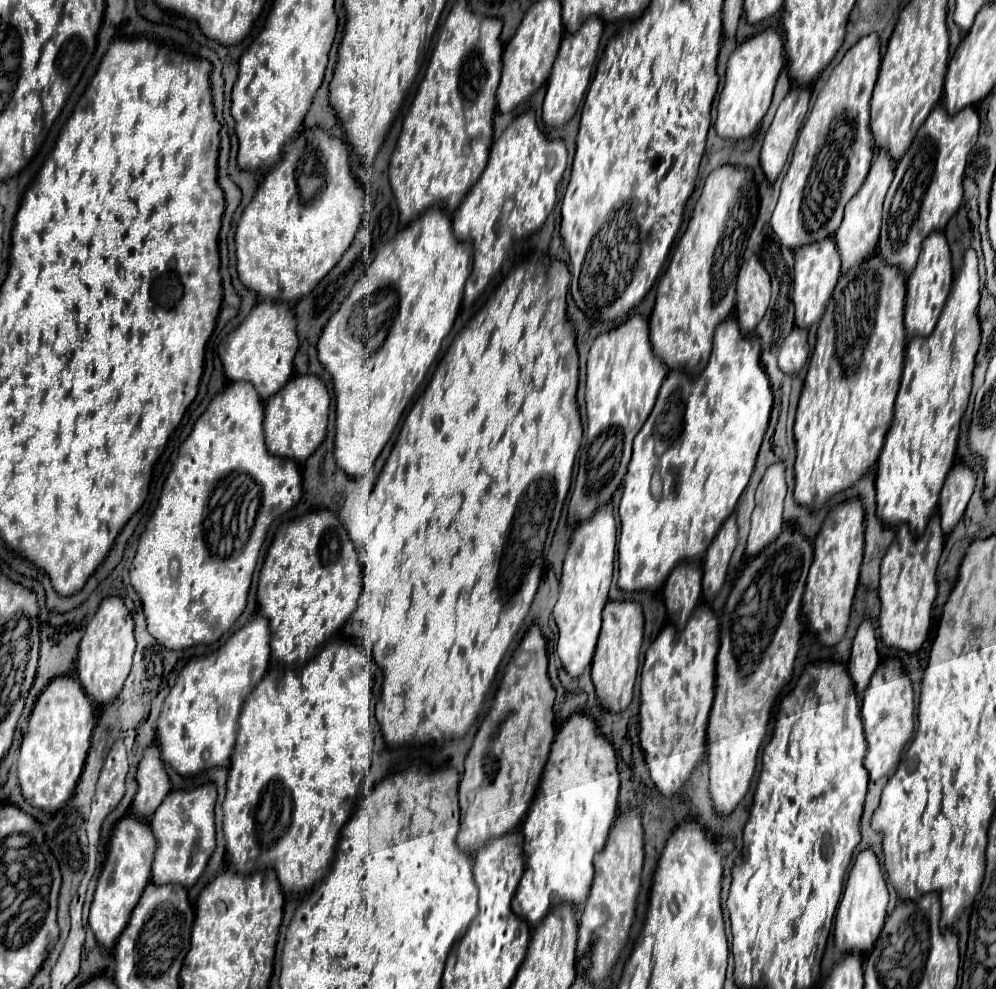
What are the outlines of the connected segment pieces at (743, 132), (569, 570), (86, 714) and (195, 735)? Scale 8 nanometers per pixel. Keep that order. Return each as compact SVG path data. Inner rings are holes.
M767 28L747 38L745 42L737 44L737 48L731 52L727 60L725 86L717 104L715 130L721 138L737 140L737 138L747 138L755 132L755 128L759 126L771 104L773 88L783 68L783 54L785 54L783 38L773 28Z
M601 506L601 510L593 514L593 518L581 522L571 534L569 550L565 554L563 572L559 580L559 600L553 608L553 620L559 628L557 656L561 658L563 668L571 678L581 676L581 672L591 666L601 628L601 610L607 602L607 592L613 578L615 540L617 526L613 520L611 506Z
M71 676L53 678L35 702L17 760L19 786L31 806L55 812L71 798L87 758L93 726L93 704L81 690L81 684Z
M257 614L249 624L231 634L215 652L189 660L179 672L157 722L161 756L179 774L199 774L201 770L225 766L229 762L235 746L239 708L269 666L269 642L269 620Z

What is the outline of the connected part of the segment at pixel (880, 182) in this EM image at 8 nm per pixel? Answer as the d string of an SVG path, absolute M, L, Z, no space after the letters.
M879 148L873 156L871 170L861 186L861 190L855 194L855 198L845 206L845 216L841 226L835 232L835 244L841 254L843 262L843 272L847 272L851 266L861 264L877 246L879 240L879 228L881 228L881 208L883 208L883 198L889 190L889 184L893 180L893 170L895 170L895 160L887 154L885 148Z

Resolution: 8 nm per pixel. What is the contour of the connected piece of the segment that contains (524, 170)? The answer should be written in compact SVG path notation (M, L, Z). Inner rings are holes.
M527 110L523 114L519 114L507 128L505 132L499 136L499 140L495 140L491 154L489 154L489 162L485 172L481 174L481 178L477 180L477 184L469 190L469 194L463 198L463 202L459 204L455 216L453 216L453 232L457 240L471 240L473 242L473 272L465 284L465 296L463 302L465 306L471 306L485 290L485 286L489 284L489 280L499 272L503 260L507 258L507 252L513 244L515 238L523 238L527 234L537 232L545 218L551 214L553 206L555 206L555 198L557 198L557 184L565 172L567 166L567 148L565 142L561 140L549 140L535 122L535 112ZM505 202L511 202L513 208L511 212L505 212Z

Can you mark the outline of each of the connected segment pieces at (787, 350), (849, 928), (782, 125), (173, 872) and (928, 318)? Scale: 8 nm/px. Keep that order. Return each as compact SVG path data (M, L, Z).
M793 328L793 334L789 334L789 338L785 338L779 348L777 364L785 374L793 374L807 364L809 352L811 348L807 344L807 330Z
M865 848L855 858L855 864L845 884L843 898L835 914L835 946L845 954L871 952L887 918L887 902L889 902L889 892L879 868L879 860L871 848Z
M793 86L777 108L777 114L765 134L759 156L763 172L769 182L775 182L797 140L799 128L807 114L809 96L811 96L809 86Z
M207 782L201 788L193 790L171 790L165 796L165 802L161 802L161 806L151 818L151 828L159 842L153 860L155 884L175 882L185 888L191 888L197 882L209 856L215 850L215 800L217 788L213 782Z
M933 232L925 238L919 262L907 280L907 298L905 298L907 338L931 334L931 330L937 324L937 318L941 314L941 308L945 304L945 298L949 294L951 280L953 280L953 268L951 268L951 254L949 254L947 240L945 240L943 232Z

